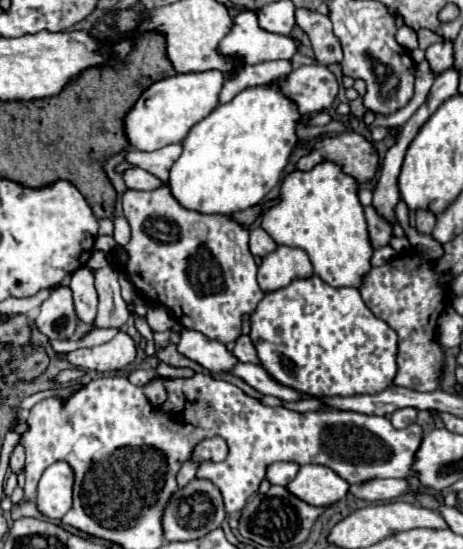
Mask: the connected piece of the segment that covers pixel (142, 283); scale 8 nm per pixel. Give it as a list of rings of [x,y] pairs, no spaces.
[[[169,144],[155,152],[135,152],[127,150],[125,160],[133,166],[139,166],[161,180],[161,188],[153,192],[123,192],[123,214],[131,226],[131,238],[123,246],[125,252],[125,270],[129,282],[135,286],[139,296],[143,296],[149,304],[163,304],[177,316],[177,322],[185,328],[199,330],[207,338],[217,340],[221,344],[233,342],[241,334],[241,316],[245,312],[253,312],[257,302],[263,298],[263,290],[257,284],[257,264],[249,252],[249,230],[243,224],[229,216],[207,216],[193,210],[183,208],[169,192],[169,170],[173,162],[181,156],[183,144]]]

